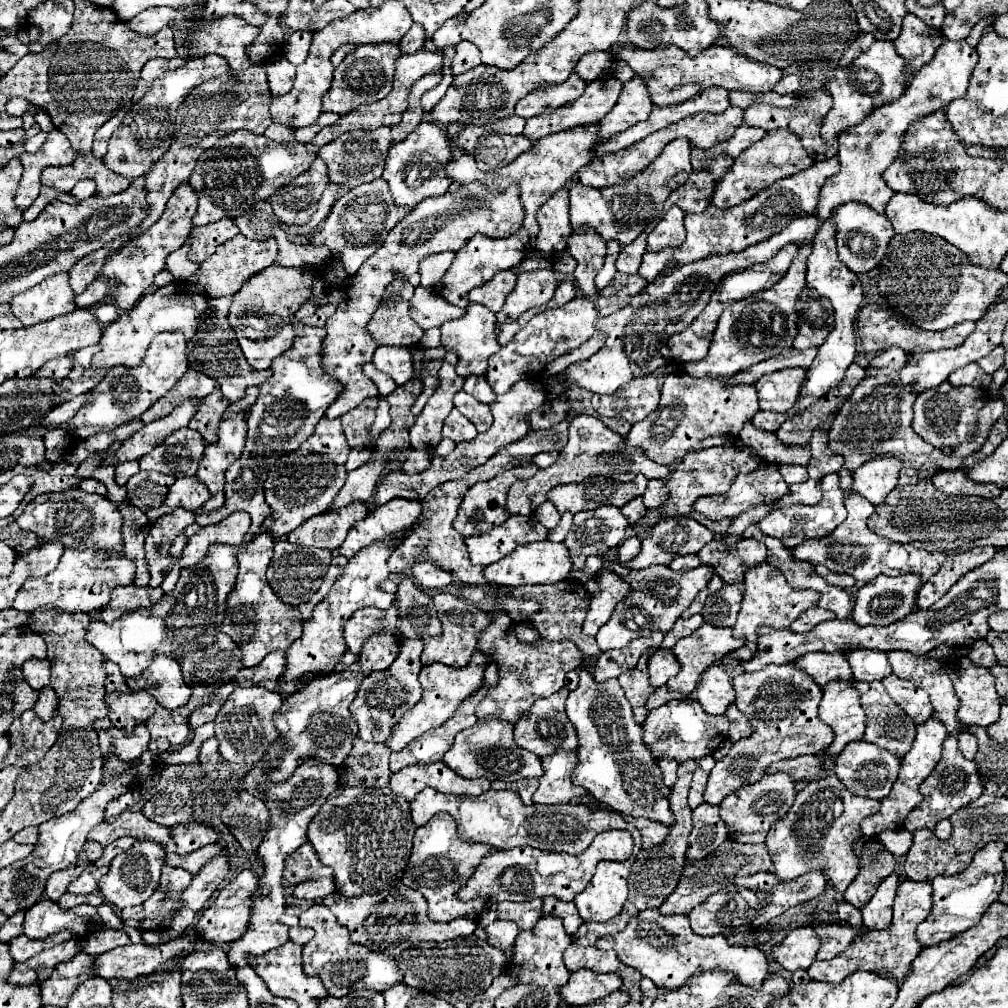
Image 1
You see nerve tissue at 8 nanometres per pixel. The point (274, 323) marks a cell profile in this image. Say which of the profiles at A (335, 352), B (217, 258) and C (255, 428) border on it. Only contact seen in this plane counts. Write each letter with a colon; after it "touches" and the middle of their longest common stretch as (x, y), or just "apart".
A: apart
B: touches (260, 271)
C: touches (291, 344)

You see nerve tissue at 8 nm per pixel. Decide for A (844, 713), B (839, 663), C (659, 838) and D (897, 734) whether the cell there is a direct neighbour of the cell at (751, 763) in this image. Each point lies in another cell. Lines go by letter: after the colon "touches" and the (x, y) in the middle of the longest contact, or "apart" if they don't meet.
A: touches (823, 723)
B: touches (809, 675)
C: apart
D: apart

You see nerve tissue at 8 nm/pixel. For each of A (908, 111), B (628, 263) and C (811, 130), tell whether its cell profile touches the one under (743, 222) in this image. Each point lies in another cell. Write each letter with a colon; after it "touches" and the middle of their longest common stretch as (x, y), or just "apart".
A: touches (826, 181)
B: touches (640, 261)
C: touches (824, 159)

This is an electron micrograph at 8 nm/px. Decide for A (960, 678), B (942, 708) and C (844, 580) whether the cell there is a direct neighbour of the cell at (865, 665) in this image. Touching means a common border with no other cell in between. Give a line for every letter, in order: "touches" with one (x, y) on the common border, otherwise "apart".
A: apart
B: touches (889, 663)
C: apart

